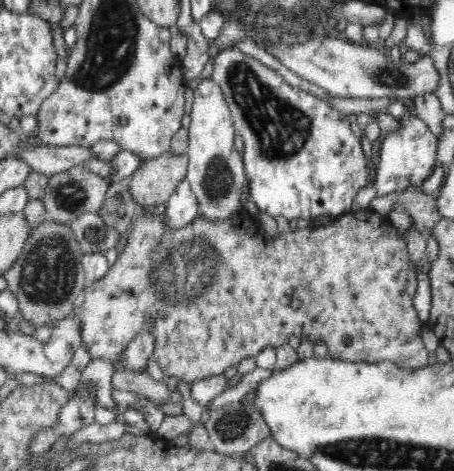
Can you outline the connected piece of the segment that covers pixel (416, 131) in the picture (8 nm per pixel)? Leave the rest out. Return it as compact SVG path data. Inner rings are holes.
M408 101L408 113L399 119L399 128L385 135L379 155L375 159L371 180L378 195L395 193L410 187L421 187L433 172L437 163L437 137L428 124L418 114L414 105Z

